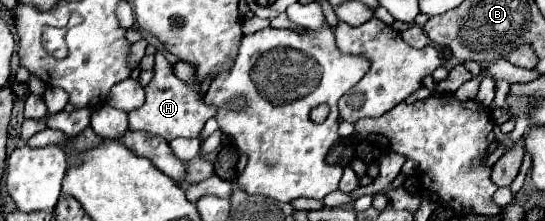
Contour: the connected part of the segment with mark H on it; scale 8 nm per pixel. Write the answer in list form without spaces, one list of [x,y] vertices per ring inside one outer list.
[[[156,51],[154,77],[146,85],[146,103],[140,109],[130,111],[130,129],[132,131],[144,129],[164,137],[166,141],[172,141],[176,137],[198,137],[202,125],[214,115],[216,115],[216,107],[204,103],[200,91],[196,91],[192,85],[184,85],[184,81],[180,81],[174,75],[172,63],[164,57],[164,53]]]

